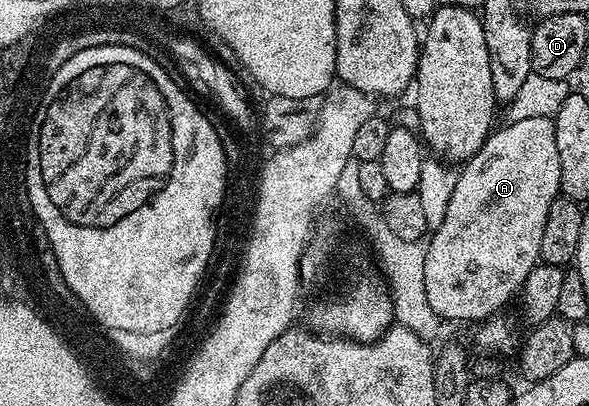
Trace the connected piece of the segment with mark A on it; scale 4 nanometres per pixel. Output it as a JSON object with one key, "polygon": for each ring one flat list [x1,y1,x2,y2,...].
{"polygon":[[553,117,522,118,505,123,505,128,497,127,486,138,484,145,477,150,470,159,463,161,456,177,454,194,450,194,450,202,444,211,444,217,439,226,431,233,427,241,426,250,426,299,430,301,430,310,440,316,441,321,448,320,472,320,471,322,483,322,490,317,505,311,511,300,523,289,526,282,526,274,534,270,534,266,540,260,540,247,542,246,542,226,546,226,546,210,550,202,561,195,560,191,560,167,558,166,558,142,556,141,556,121]]}

